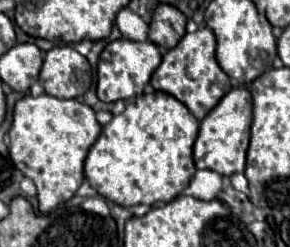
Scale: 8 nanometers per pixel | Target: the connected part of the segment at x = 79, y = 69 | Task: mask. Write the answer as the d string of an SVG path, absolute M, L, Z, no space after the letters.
M57 45L45 53L39 83L53 97L81 97L91 85L91 67L87 77L87 59L71 45Z

